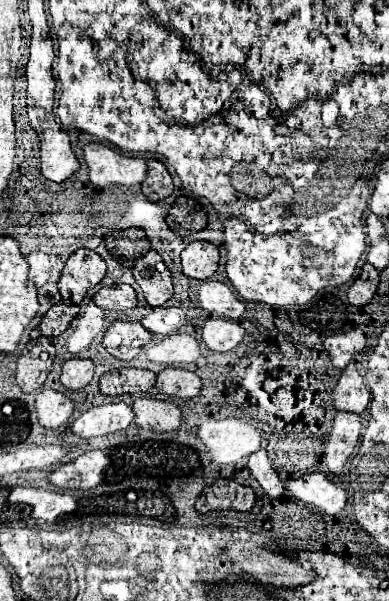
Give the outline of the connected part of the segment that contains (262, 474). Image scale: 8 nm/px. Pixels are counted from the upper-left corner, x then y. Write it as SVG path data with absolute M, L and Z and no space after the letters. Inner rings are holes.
M264 449L256 451L250 455L248 459L248 469L252 473L252 477L262 485L262 489L270 495L270 497L280 497L284 493L284 483L280 481L276 469L272 467L268 453Z

